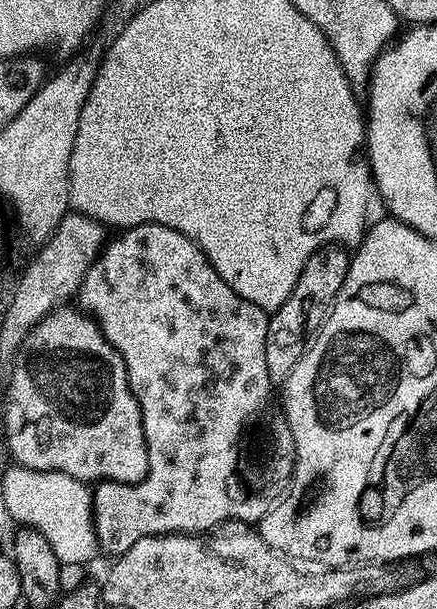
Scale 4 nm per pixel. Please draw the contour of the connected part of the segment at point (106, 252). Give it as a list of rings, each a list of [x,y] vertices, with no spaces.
[[[136,225],[136,226],[134,226],[134,227],[133,227],[133,228],[132,228],[132,229],[126,229],[126,230],[123,230],[123,232],[121,232],[121,233],[120,233],[120,234],[119,234],[119,235],[116,235],[116,236],[120,236],[120,237],[116,237],[116,238],[114,238],[114,239],[113,239],[113,241],[112,241],[112,238],[111,238],[111,240],[109,240],[109,241],[108,241],[108,242],[107,242],[107,244],[105,244],[105,246],[104,246],[104,249],[103,249],[103,250],[102,250],[102,252],[100,252],[100,255],[99,255],[99,257],[97,257],[97,259],[96,259],[96,262],[95,262],[95,263],[93,263],[93,265],[92,265],[92,266],[90,266],[90,267],[89,267],[89,268],[88,268],[88,270],[87,270],[87,271],[86,271],[86,275],[85,275],[85,276],[84,276],[84,277],[83,277],[83,279],[81,279],[81,280],[80,280],[80,288],[79,288],[79,290],[78,290],[78,298],[79,298],[79,297],[80,297],[80,301],[81,301],[81,302],[80,302],[80,301],[79,301],[79,304],[80,304],[80,305],[81,305],[81,306],[83,306],[83,308],[84,308],[84,309],[85,309],[85,310],[87,310],[87,312],[88,312],[88,313],[89,313],[89,314],[91,314],[91,316],[92,316],[92,317],[93,317],[93,318],[94,318],[94,320],[95,320],[95,322],[96,322],[96,324],[97,324],[97,325],[99,325],[99,327],[100,327],[100,330],[102,330],[102,331],[103,331],[103,332],[104,332],[104,334],[105,334],[105,335],[106,335],[106,339],[107,339],[107,340],[108,340],[108,342],[109,342],[109,343],[110,343],[110,344],[112,344],[112,345],[113,345],[113,346],[114,346],[114,347],[115,347],[115,349],[117,349],[117,351],[118,351],[118,352],[120,352],[120,354],[121,354],[121,355],[122,355],[122,359],[123,359],[123,360],[124,360],[124,362],[125,362],[125,363],[126,363],[126,369],[127,369],[127,371],[128,371],[128,385],[129,385],[129,386],[131,386],[131,388],[132,388],[132,390],[133,390],[133,391],[134,391],[134,395],[135,395],[135,396],[136,396],[136,398],[137,398],[137,399],[138,399],[138,403],[139,403],[139,404],[140,404],[140,410],[141,410],[141,411],[142,411],[142,427],[143,427],[143,428],[144,428],[144,434],[145,434],[145,435],[146,435],[146,447],[147,447],[147,448],[148,448],[148,474],[147,474],[147,475],[146,475],[146,479],[142,479],[142,480],[141,480],[141,481],[139,481],[139,482],[138,482],[138,483],[137,483],[137,484],[136,484],[136,485],[118,485],[118,484],[115,484],[115,483],[100,483],[100,484],[97,484],[97,485],[96,485],[96,486],[95,486],[95,488],[93,488],[93,489],[92,489],[92,522],[93,522],[93,523],[94,523],[94,527],[95,527],[95,528],[96,528],[96,544],[97,544],[97,546],[99,546],[99,548],[100,548],[100,549],[101,549],[101,550],[103,550],[103,552],[104,552],[104,549],[105,549],[105,551],[106,551],[106,552],[108,552],[108,553],[112,553],[112,554],[111,554],[111,555],[119,555],[119,554],[121,554],[121,553],[125,553],[125,552],[126,552],[126,551],[130,551],[130,547],[134,547],[134,543],[138,543],[138,539],[146,539],[146,538],[147,538],[147,537],[157,537],[157,536],[158,536],[158,535],[166,535],[166,534],[167,534],[167,533],[191,533],[191,534],[193,534],[193,535],[204,535],[204,534],[207,534],[207,533],[208,533],[208,532],[209,532],[209,531],[212,531],[212,530],[215,530],[215,529],[216,529],[216,528],[217,528],[217,527],[220,527],[220,526],[216,526],[216,527],[215,527],[215,525],[220,525],[220,524],[222,524],[222,523],[223,523],[223,521],[252,521],[252,523],[258,523],[258,522],[260,522],[260,520],[261,520],[261,519],[263,519],[263,518],[264,518],[264,517],[265,517],[265,515],[266,515],[266,514],[268,514],[268,513],[269,513],[269,512],[270,512],[270,510],[272,510],[272,509],[273,509],[273,508],[274,508],[274,507],[275,507],[275,506],[276,506],[276,505],[277,505],[277,504],[278,504],[278,503],[279,503],[279,501],[280,501],[280,500],[282,500],[282,498],[283,498],[283,497],[284,497],[284,495],[285,495],[285,493],[287,493],[287,491],[288,491],[288,486],[289,486],[289,485],[291,485],[291,483],[292,483],[292,476],[293,476],[293,475],[294,475],[294,471],[295,471],[295,470],[296,470],[296,448],[295,448],[295,447],[294,447],[294,435],[293,435],[293,434],[292,434],[292,433],[291,433],[291,432],[290,432],[290,431],[289,431],[289,430],[288,430],[288,428],[287,428],[287,427],[280,427],[280,430],[278,430],[278,431],[277,431],[277,433],[276,433],[276,438],[274,438],[274,439],[273,439],[273,441],[272,441],[272,450],[270,450],[270,451],[269,451],[269,453],[268,453],[268,458],[266,458],[266,459],[265,459],[265,461],[264,461],[264,462],[262,462],[262,463],[261,463],[261,465],[252,465],[252,461],[251,461],[251,457],[252,457],[252,453],[251,453],[251,451],[250,451],[250,450],[248,450],[248,449],[240,449],[240,440],[242,440],[242,439],[243,439],[243,437],[244,437],[244,432],[246,432],[246,431],[247,431],[247,429],[248,429],[248,428],[250,428],[250,427],[251,427],[251,425],[252,425],[252,424],[254,424],[254,423],[255,423],[255,421],[256,421],[256,420],[258,420],[258,419],[259,419],[259,417],[260,417],[260,416],[262,416],[262,415],[263,415],[263,413],[264,413],[264,408],[266,408],[266,407],[267,407],[267,405],[268,405],[268,396],[270,396],[270,395],[271,395],[271,393],[272,393],[272,392],[274,392],[274,386],[273,386],[273,384],[272,384],[272,380],[271,380],[271,379],[270,379],[270,371],[266,371],[266,331],[267,331],[267,330],[268,330],[268,318],[269,318],[269,314],[268,314],[268,313],[267,313],[267,312],[266,312],[266,310],[265,310],[265,309],[263,309],[263,308],[262,308],[262,307],[258,307],[258,306],[257,306],[257,305],[255,305],[255,304],[254,304],[254,303],[250,303],[250,302],[249,302],[249,301],[247,301],[247,300],[246,300],[246,299],[242,299],[242,295],[238,295],[238,294],[237,294],[237,293],[235,293],[235,292],[234,292],[234,290],[233,290],[233,289],[232,289],[232,288],[231,288],[231,287],[230,287],[230,286],[229,286],[229,285],[228,285],[228,284],[227,284],[227,283],[226,283],[226,279],[222,279],[222,275],[218,275],[218,271],[214,271],[214,267],[213,267],[213,266],[212,266],[212,264],[211,264],[211,263],[210,263],[210,259],[209,259],[209,258],[208,258],[208,256],[206,256],[206,255],[205,255],[205,254],[204,254],[204,253],[203,253],[203,252],[202,252],[202,250],[201,250],[201,249],[199,249],[199,248],[198,248],[198,247],[197,247],[197,246],[196,246],[196,244],[194,244],[194,243],[193,243],[193,241],[192,241],[192,240],[191,240],[191,239],[190,239],[190,238],[188,238],[188,237],[187,237],[187,235],[186,235],[186,234],[184,234],[184,233],[179,233],[179,232],[178,232],[178,231],[174,231],[174,230],[173,230],[173,229],[171,229],[171,228],[170,228],[170,227],[166,227],[166,226],[165,226],[165,225]]]

